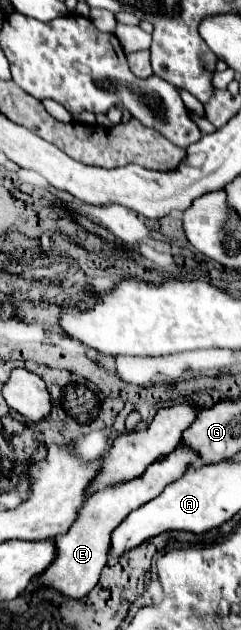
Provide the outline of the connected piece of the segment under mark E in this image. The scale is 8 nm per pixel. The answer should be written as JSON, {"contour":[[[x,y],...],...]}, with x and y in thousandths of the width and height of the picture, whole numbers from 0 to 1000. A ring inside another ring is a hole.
{"contour":[[[751,703],[734,713],[718,713],[676,729],[651,729],[643,735],[627,735],[627,741],[610,741],[610,748],[593,754],[577,754],[544,763],[477,767],[461,773],[427,773],[427,776],[394,779],[361,792],[361,798],[328,808],[328,824],[286,837],[286,843],[270,849],[228,852],[237,887],[203,897],[203,903],[178,910],[178,916],[162,916],[162,925],[187,932],[228,932],[245,941],[303,948],[303,951],[353,948],[402,929],[411,910],[452,890],[469,840],[494,837],[494,830],[552,808],[577,808],[585,802],[660,789],[668,779],[701,767],[734,763],[817,732],[826,732],[826,719],[801,716],[793,710],[776,710],[768,703]]]}

